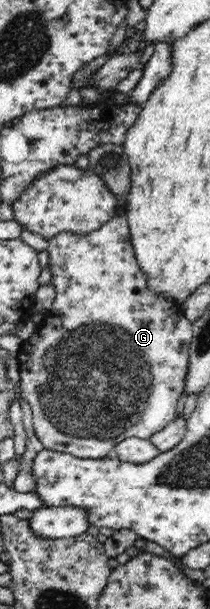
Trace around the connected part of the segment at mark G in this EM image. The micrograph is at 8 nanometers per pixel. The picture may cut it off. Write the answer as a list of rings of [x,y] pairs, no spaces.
[[[122,213],[111,218],[101,229],[87,235],[74,235],[74,233],[60,233],[49,240],[47,247],[49,266],[51,271],[50,285],[56,292],[52,309],[46,313],[44,322],[38,327],[35,335],[22,342],[21,350],[17,355],[20,368],[20,382],[18,392],[20,399],[24,399],[32,411],[33,430],[44,449],[68,453],[82,459],[104,458],[112,448],[126,440],[126,438],[150,439],[154,434],[170,426],[176,416],[176,403],[182,395],[184,380],[188,375],[190,343],[194,332],[192,323],[185,319],[181,308],[175,306],[162,295],[154,295],[146,287],[146,277],[142,269],[138,268],[128,221]]]

